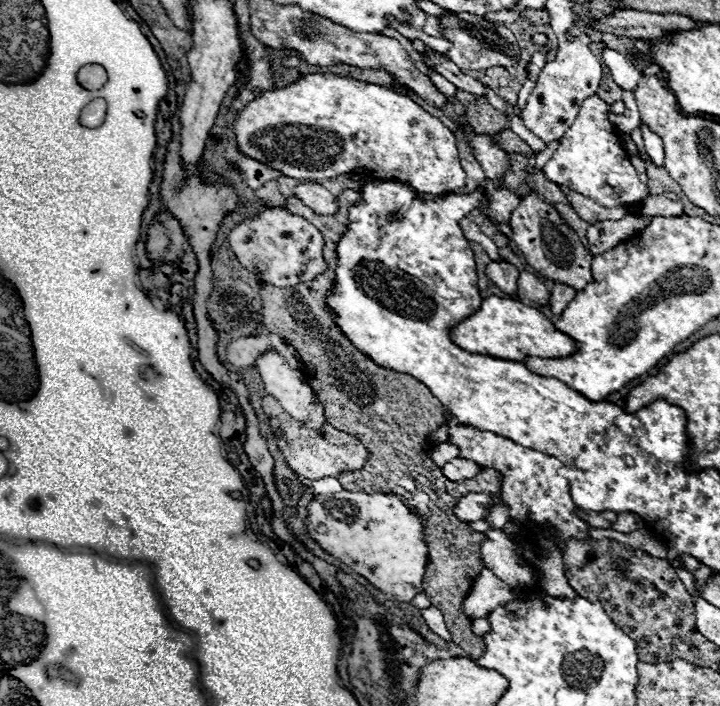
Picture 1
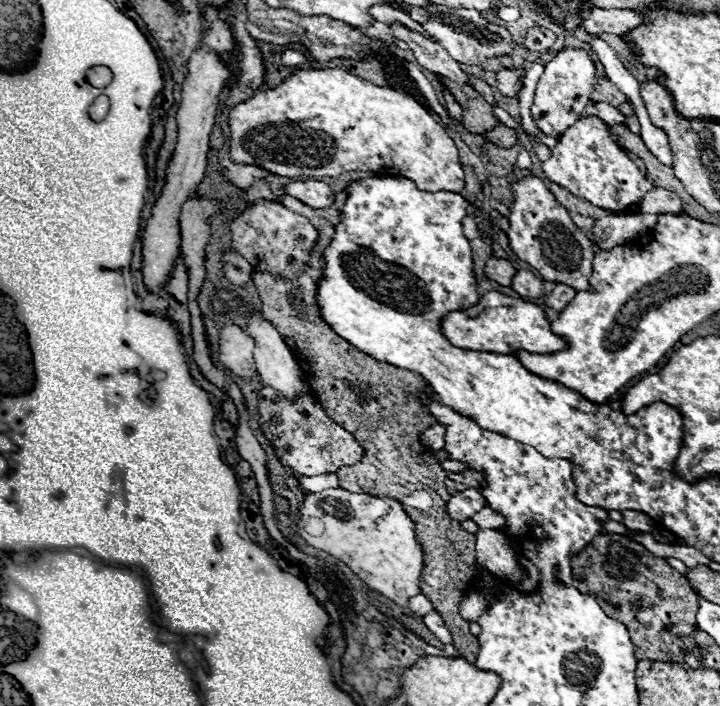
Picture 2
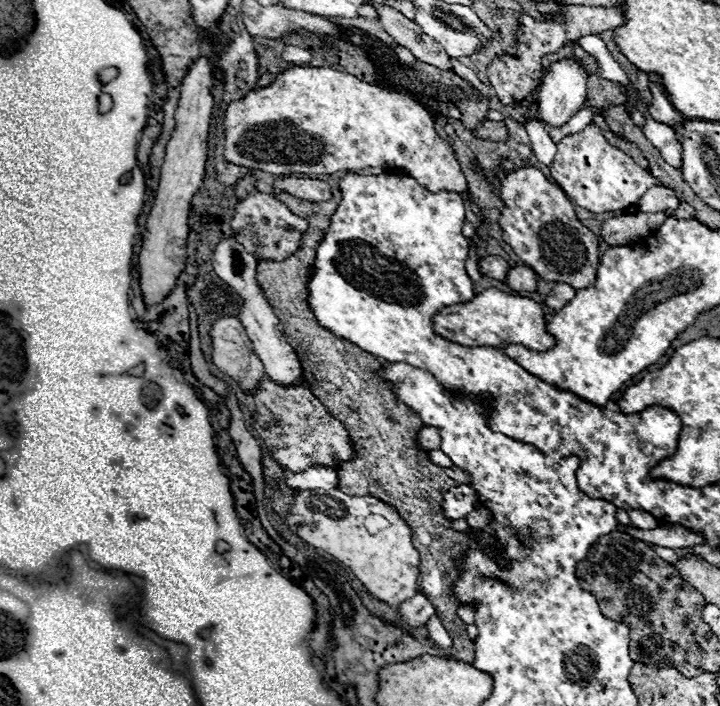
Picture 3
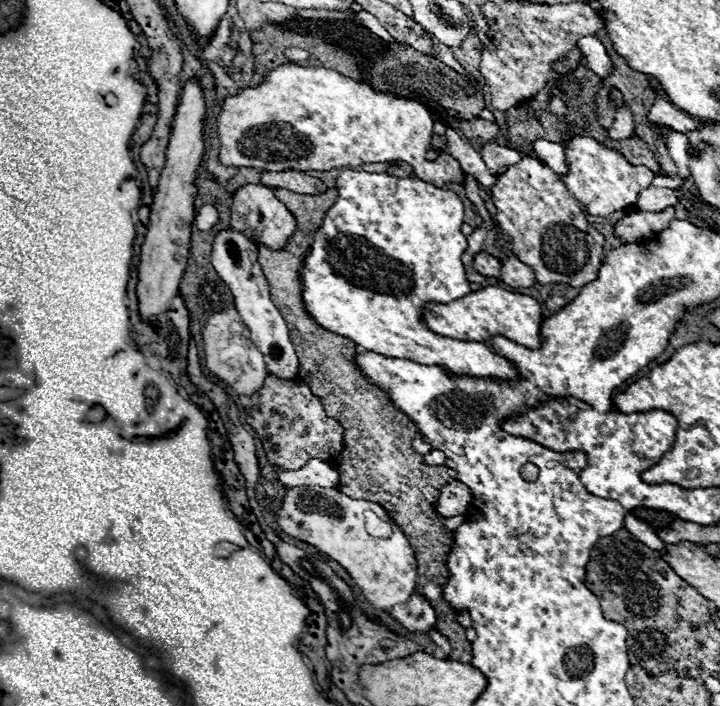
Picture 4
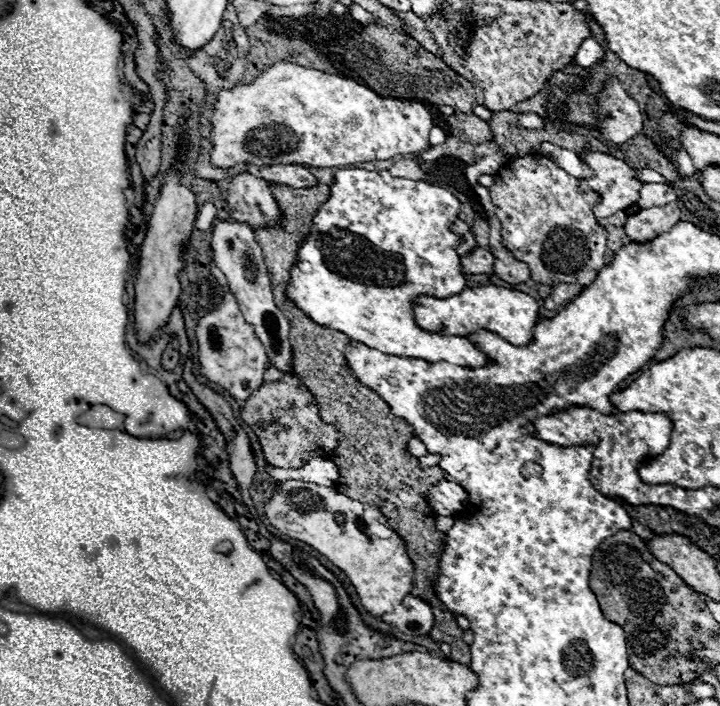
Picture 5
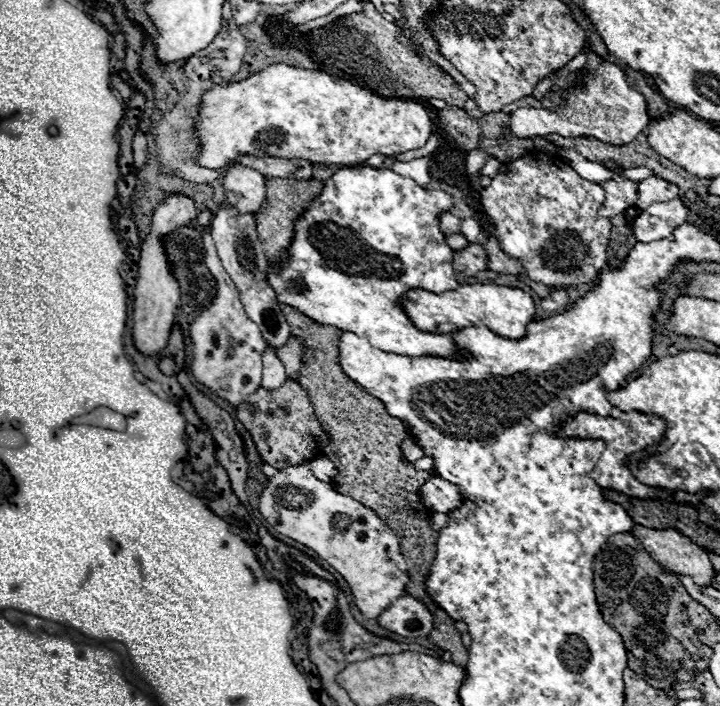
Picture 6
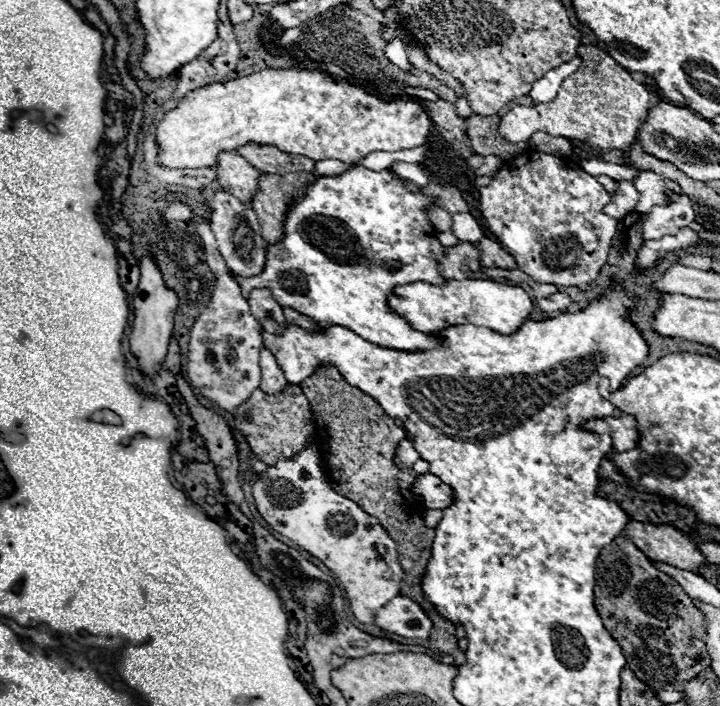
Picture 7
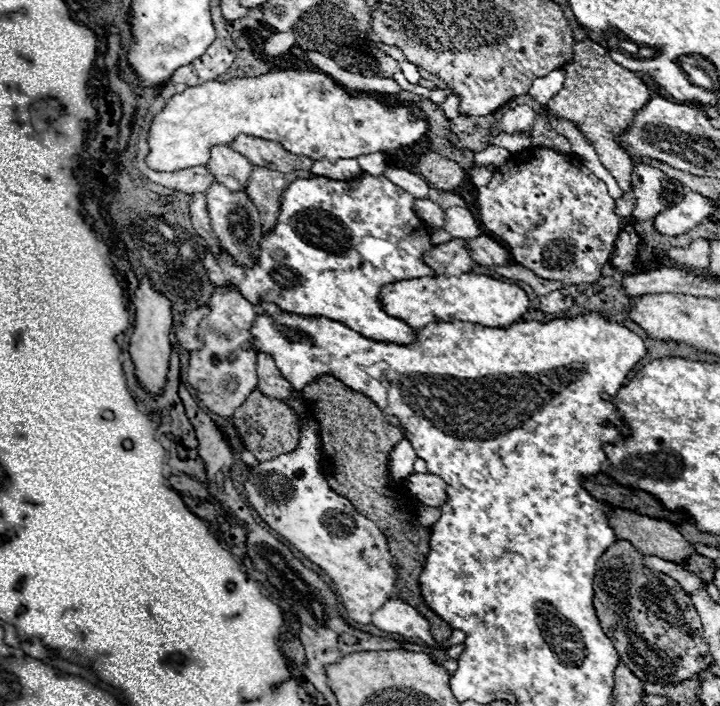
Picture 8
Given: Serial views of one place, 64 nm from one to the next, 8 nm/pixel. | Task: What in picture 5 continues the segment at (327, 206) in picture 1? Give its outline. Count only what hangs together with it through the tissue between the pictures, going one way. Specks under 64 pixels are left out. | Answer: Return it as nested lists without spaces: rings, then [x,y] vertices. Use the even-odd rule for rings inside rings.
[[[246,164],[246,166],[254,176],[264,178],[266,182],[288,184],[288,186],[294,186],[294,188],[308,188],[308,186],[318,184],[318,180],[302,164],[266,164],[266,166]]]

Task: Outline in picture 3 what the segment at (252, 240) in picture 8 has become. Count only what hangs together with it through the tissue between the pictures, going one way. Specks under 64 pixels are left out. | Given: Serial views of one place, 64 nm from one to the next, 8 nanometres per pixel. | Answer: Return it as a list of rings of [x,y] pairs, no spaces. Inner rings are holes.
[[[232,236],[232,238],[224,238],[216,244],[214,254],[212,254],[212,266],[214,266],[214,272],[222,280],[226,280],[226,284],[230,284],[230,288],[234,288],[234,292],[238,292],[238,296],[242,296],[242,308],[240,308],[238,318],[254,344],[254,352],[260,356],[262,364],[264,364],[264,374],[282,386],[300,384],[300,380],[302,380],[300,360],[298,360],[296,352],[290,348],[282,322],[274,314],[270,302],[264,296],[262,286],[256,280],[256,268],[258,268],[256,256],[246,252],[246,248],[242,244],[238,244],[236,238]]]

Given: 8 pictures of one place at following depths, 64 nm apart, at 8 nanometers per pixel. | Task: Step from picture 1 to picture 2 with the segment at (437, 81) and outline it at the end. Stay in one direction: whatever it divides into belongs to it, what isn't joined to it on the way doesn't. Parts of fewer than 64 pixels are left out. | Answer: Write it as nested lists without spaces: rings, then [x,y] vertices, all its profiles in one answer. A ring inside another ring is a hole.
[[[441,83],[441,88],[443,91],[443,96],[446,101],[446,111],[451,117],[459,117],[462,116],[462,108],[461,106],[454,100],[452,94],[444,84]]]

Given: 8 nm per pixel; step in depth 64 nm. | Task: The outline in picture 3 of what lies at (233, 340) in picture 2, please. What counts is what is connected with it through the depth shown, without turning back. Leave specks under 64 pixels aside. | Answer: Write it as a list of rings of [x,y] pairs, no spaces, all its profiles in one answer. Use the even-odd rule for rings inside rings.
[[[236,316],[214,320],[212,330],[210,330],[210,340],[212,340],[212,364],[222,374],[232,378],[242,390],[246,390],[246,392],[256,390],[260,386],[262,376],[264,376],[264,366],[262,366],[258,354],[252,350],[252,342],[246,336],[246,330],[240,324],[240,320]]]

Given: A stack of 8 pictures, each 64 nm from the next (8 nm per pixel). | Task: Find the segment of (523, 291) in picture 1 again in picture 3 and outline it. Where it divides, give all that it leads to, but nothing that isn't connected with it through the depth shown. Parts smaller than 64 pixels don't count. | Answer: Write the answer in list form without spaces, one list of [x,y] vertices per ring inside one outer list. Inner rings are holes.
[[[510,266],[508,274],[506,274],[506,284],[516,292],[524,292],[524,290],[534,292],[536,282],[538,282],[538,276],[528,266]]]

